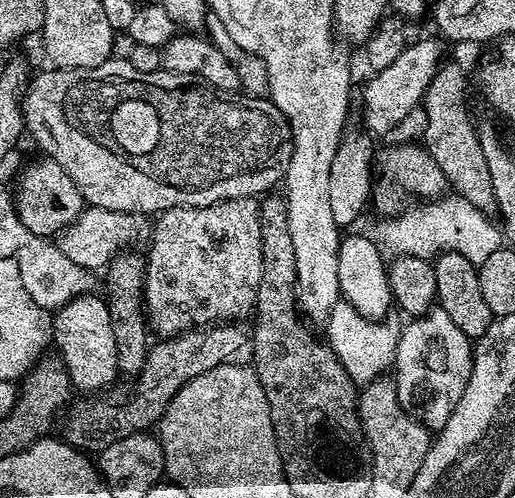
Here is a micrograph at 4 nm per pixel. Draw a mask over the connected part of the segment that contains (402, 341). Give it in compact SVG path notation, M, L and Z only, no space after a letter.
M434 306L424 316L415 317L408 322L404 328L397 333L395 358L393 360L393 383L396 385L399 404L404 411L420 421L424 427L430 430L444 428L457 408L457 402L464 393L466 382L470 378L472 369L474 346L471 337L462 333L458 326L450 319L450 314L438 306Z

